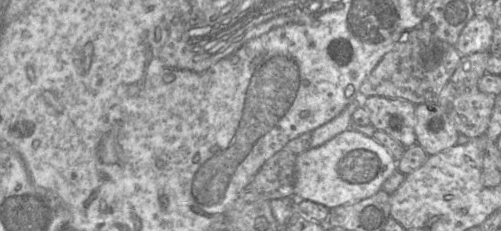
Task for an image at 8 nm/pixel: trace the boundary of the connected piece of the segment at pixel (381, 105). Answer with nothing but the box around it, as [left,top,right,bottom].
[363,96,416,148]

